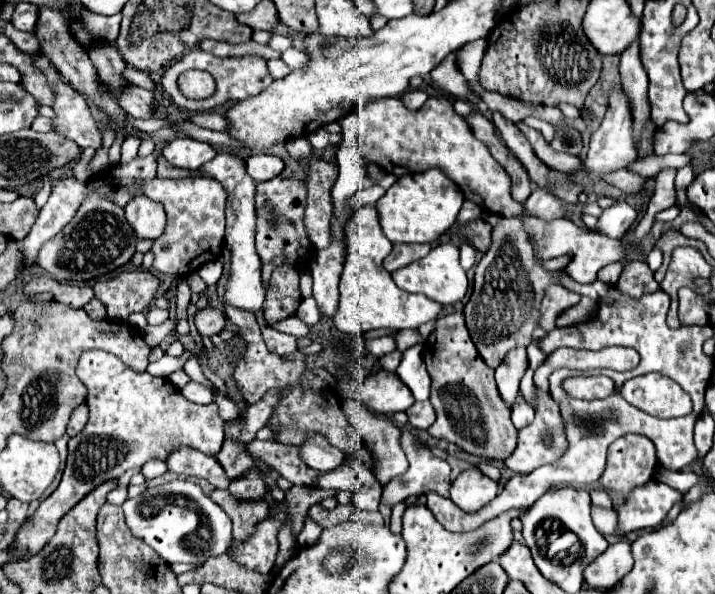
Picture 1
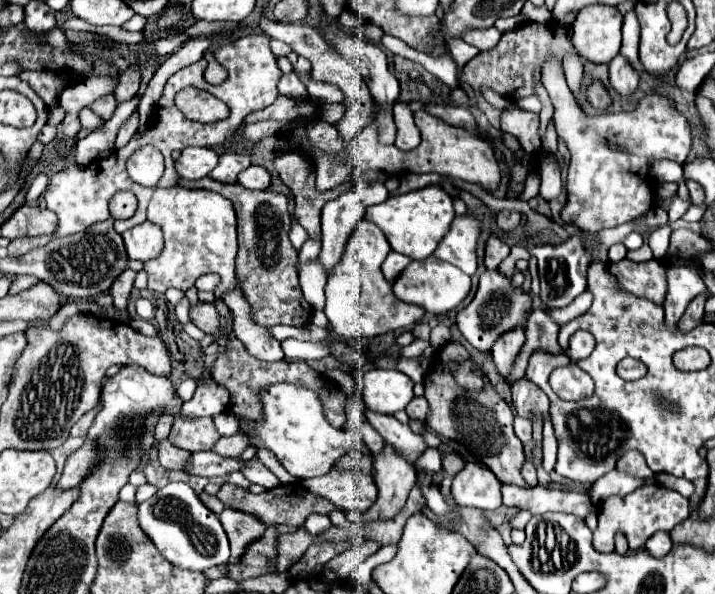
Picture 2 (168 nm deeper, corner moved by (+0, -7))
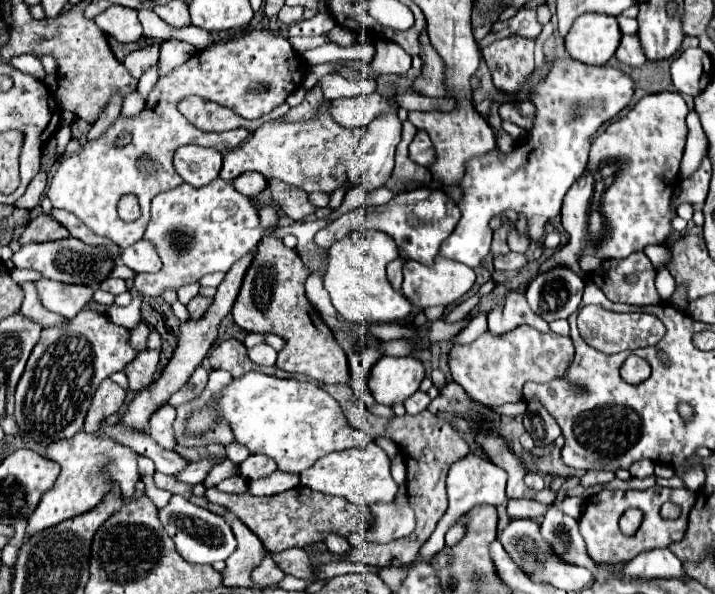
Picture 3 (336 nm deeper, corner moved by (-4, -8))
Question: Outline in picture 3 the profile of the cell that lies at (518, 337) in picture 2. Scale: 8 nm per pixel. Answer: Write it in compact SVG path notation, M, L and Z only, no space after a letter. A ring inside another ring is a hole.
M517 292L507 294L503 298L503 304L489 310L489 334L491 336L503 336L505 332L513 330L515 326L521 324L533 324L533 328L547 332L549 326L543 318L535 316L533 310L527 306L525 298Z

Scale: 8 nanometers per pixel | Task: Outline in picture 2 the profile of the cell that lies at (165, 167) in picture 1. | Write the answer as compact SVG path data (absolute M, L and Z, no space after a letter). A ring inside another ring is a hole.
M211 177L199 181L179 181L187 189L209 189L229 201L233 201L237 211L237 233L239 233L239 253L237 253L237 285L251 305L251 317L261 327L273 325L293 325L305 327L313 315L313 307L305 301L299 279L297 279L297 249L289 241L289 211L287 197L271 191L249 191L241 185L227 185Z

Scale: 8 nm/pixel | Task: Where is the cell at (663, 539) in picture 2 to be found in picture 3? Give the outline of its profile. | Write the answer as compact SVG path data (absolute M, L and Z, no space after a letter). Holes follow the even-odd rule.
M669 548L645 550L627 562L623 572L639 578L685 578L681 560Z

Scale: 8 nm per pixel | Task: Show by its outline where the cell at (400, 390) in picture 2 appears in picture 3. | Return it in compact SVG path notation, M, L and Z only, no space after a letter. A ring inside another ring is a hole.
M383 356L371 370L369 388L379 404L393 406L413 396L419 390L423 376L425 368L419 360L409 356L405 358Z

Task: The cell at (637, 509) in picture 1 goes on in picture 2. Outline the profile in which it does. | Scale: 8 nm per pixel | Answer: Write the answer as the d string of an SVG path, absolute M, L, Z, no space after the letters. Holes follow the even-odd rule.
M649 483L643 485L639 489L635 489L633 493L619 497L613 495L609 499L605 499L599 505L599 525L593 531L593 547L599 553L613 553L613 537L617 533L623 533L629 541L629 549L631 551L639 551L643 549L645 541L655 533L655 531L671 531L675 525L683 523L689 517L689 499L685 499L683 495L679 495L677 491L671 491L663 485L657 483Z

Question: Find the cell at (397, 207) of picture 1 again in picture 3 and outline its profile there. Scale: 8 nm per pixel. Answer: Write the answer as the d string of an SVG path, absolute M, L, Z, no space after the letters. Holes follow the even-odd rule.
M417 188L397 194L389 204L383 206L363 206L355 212L349 212L343 216L343 222L347 224L347 234L355 228L373 228L389 234L397 246L403 260L415 260L425 266L431 266L439 244L453 232L455 224L459 222L461 214L457 204L443 192L443 190L429 190L429 188Z

